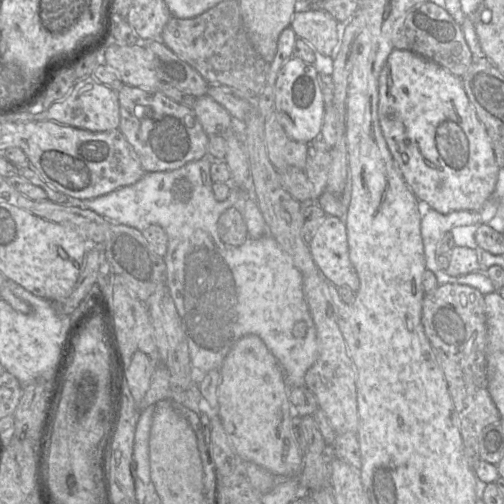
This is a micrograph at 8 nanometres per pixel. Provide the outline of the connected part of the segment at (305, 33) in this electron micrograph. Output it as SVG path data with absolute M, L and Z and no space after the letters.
M303 9L294 13L290 27L297 38L308 43L316 53L330 56L338 46L337 20L321 9Z

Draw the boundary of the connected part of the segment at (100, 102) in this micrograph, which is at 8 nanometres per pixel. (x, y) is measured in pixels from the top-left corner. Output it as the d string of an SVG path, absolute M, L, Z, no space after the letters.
M92 75L78 80L71 91L63 98L54 102L46 110L35 113L34 121L54 121L63 125L73 126L90 132L104 132L118 129L120 123L120 106L117 91L98 82Z

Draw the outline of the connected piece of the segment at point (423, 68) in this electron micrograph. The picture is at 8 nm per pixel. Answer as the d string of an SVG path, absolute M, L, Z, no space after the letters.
M394 49L380 71L378 97L382 134L417 199L441 214L479 211L495 189L500 167L461 78L412 51Z

